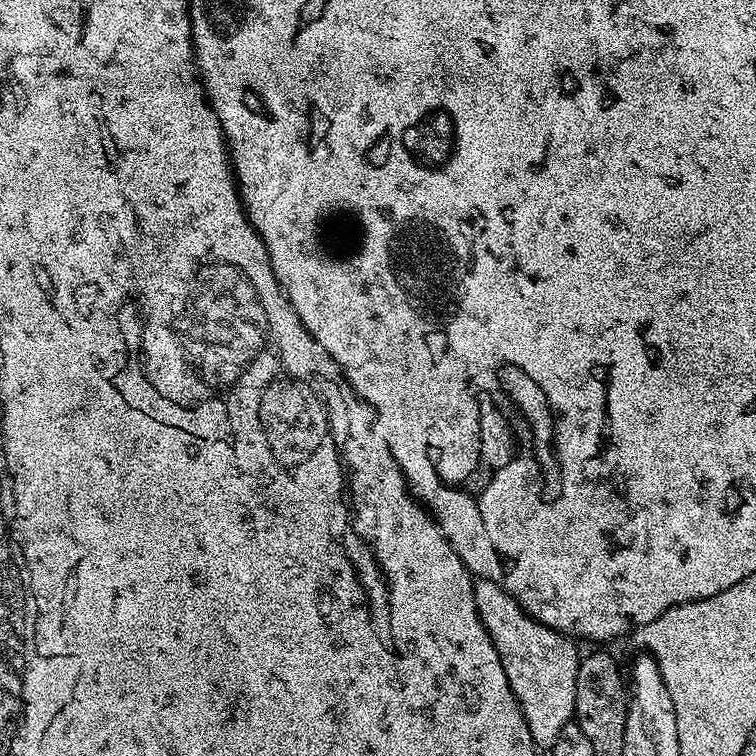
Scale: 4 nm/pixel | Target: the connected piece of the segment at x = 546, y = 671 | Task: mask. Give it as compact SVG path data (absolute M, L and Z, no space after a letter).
M477 579L472 585L474 590L474 606L478 610L478 618L482 626L490 634L494 646L498 650L498 658L502 658L502 670L506 670L506 678L510 682L510 690L526 718L526 726L530 726L530 738L534 738L537 749L551 749L554 738L558 738L562 726L573 723L576 715L576 687L578 686L578 666L582 659L577 641L555 632L550 626L538 622L533 616L527 616L518 606L518 602L502 586L489 580Z

